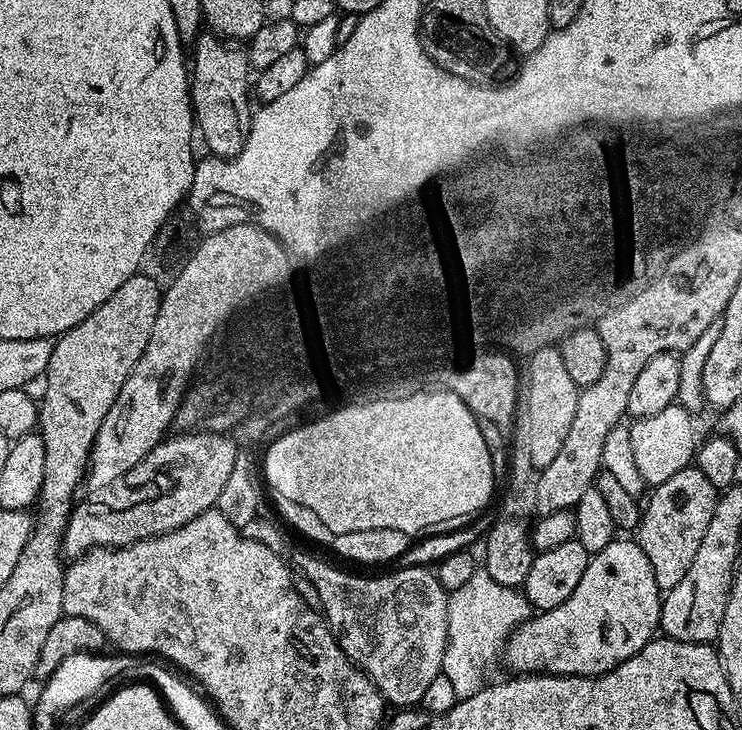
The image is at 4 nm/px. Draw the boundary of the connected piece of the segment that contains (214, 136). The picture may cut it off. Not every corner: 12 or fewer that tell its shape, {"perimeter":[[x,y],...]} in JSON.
{"perimeter":[[207,30],[190,48],[194,124],[233,160],[254,111],[247,51]]}

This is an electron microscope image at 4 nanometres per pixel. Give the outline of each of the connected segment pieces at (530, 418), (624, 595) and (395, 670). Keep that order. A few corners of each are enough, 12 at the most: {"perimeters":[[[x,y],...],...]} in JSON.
{"perimeters":[[[559,347],[528,356],[515,415],[532,459],[554,462],[581,389]],[[632,538],[512,631],[516,674],[600,676],[657,635],[662,593]],[[312,552],[340,649],[396,708],[441,675],[449,593],[435,571],[380,576]]]}

